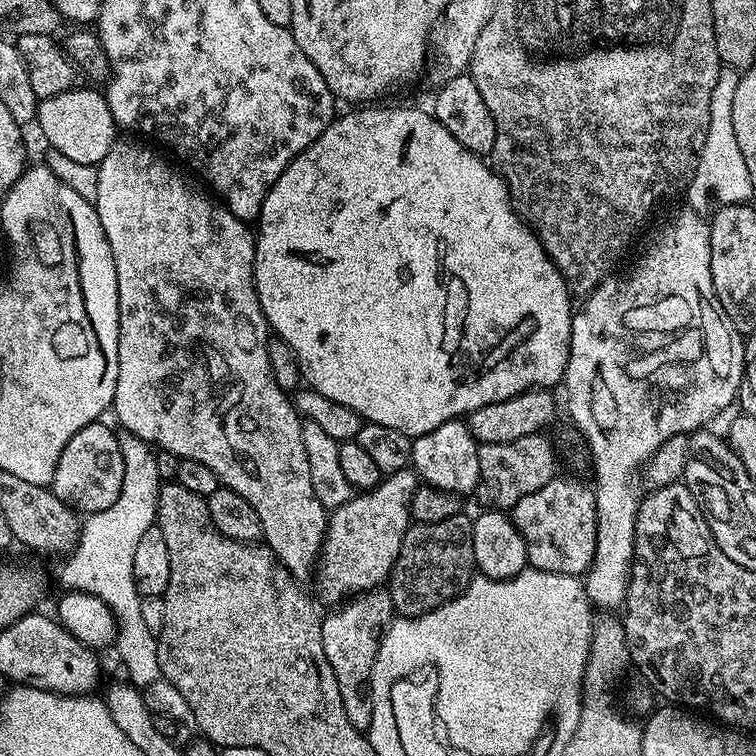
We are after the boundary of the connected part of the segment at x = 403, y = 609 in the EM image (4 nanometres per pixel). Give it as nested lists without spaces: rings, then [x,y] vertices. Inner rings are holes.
[[[461,514],[442,522],[413,523],[408,527],[392,575],[386,581],[392,607],[400,616],[426,614],[450,602],[471,582],[477,571],[472,522],[471,515]]]

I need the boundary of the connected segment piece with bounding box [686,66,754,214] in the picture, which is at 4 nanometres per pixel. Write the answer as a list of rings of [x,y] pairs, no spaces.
[[[724,66],[721,67],[718,74],[718,82],[714,82],[714,94],[710,94],[710,130],[706,130],[706,146],[702,146],[696,173],[686,189],[687,207],[694,212],[704,214],[727,204],[746,204],[753,199],[751,196],[754,186],[750,182],[750,173],[746,171],[742,150],[738,150],[738,138],[734,138],[734,93],[738,90],[739,81],[740,72],[737,69]]]

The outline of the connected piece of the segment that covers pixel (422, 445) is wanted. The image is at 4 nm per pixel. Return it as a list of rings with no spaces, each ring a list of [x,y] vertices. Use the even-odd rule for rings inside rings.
[[[463,419],[442,422],[430,434],[422,434],[412,441],[411,467],[417,477],[427,487],[453,492],[455,496],[464,498],[466,494],[475,493],[478,486],[478,450],[480,444],[472,436],[467,423]]]

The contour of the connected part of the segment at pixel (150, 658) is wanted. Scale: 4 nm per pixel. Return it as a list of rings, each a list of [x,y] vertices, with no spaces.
[[[123,430],[117,431],[116,437],[118,438],[118,450],[122,450],[122,491],[118,494],[118,499],[114,501],[114,506],[106,506],[106,510],[93,512],[83,521],[80,529],[80,541],[71,552],[67,553],[65,560],[68,561],[60,568],[60,584],[61,589],[69,592],[85,592],[106,604],[116,617],[117,630],[114,649],[116,648],[121,662],[124,663],[124,672],[128,675],[125,676],[127,683],[144,690],[147,689],[147,684],[152,684],[155,680],[159,681],[161,675],[158,666],[158,646],[156,645],[158,636],[157,633],[147,628],[146,622],[142,618],[140,609],[142,597],[134,582],[134,553],[142,534],[146,534],[146,530],[150,530],[150,526],[156,523],[158,494],[162,481],[158,476],[155,461],[157,453],[146,441],[138,438],[132,432]]]

